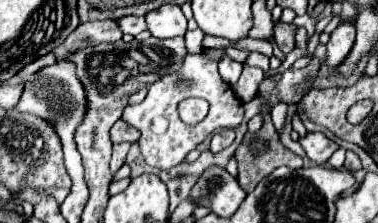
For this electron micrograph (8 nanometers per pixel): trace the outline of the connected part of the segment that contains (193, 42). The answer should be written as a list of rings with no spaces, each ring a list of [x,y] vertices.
[[[197,28],[197,30],[187,30],[187,34],[185,34],[185,48],[189,50],[189,52],[201,52],[203,48],[201,48],[201,40],[203,40],[203,32]]]

